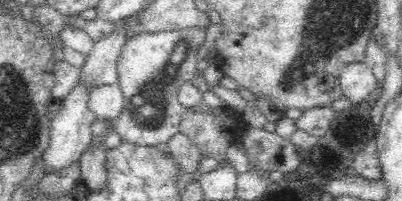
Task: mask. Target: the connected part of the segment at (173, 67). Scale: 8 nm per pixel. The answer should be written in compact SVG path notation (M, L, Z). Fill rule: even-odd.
M185 30L182 32L157 32L141 34L131 38L123 46L117 60L118 85L124 96L123 110L115 120L116 132L125 142L137 146L166 147L179 132L180 118L185 108L179 102L177 91L179 85L197 76L197 50L205 42L206 30ZM187 40L183 64L171 63L171 54L176 44Z

